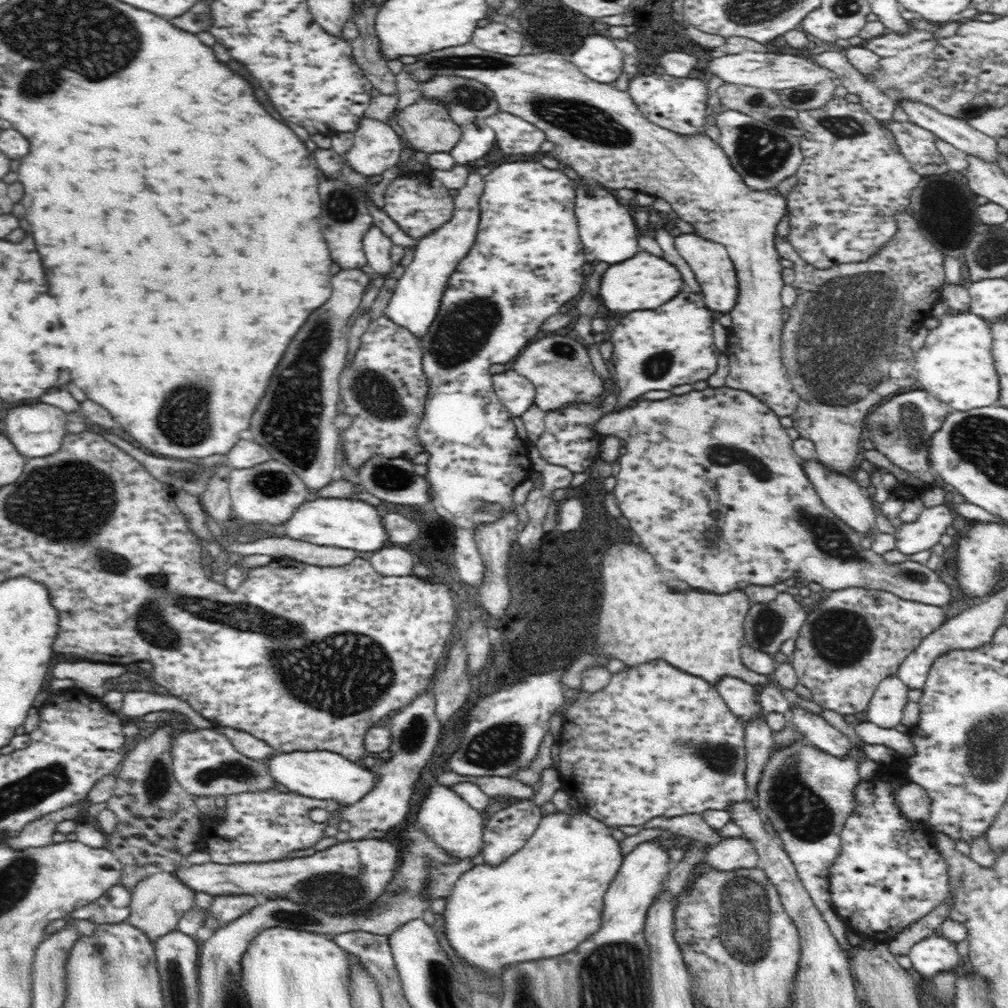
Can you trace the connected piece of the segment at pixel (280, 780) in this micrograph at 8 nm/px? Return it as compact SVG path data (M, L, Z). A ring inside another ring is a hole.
M312 750L310 753L276 753L264 759L270 765L272 776L281 789L300 794L317 801L333 801L342 807L363 801L376 783L376 774L360 762L352 762L344 755L327 750Z

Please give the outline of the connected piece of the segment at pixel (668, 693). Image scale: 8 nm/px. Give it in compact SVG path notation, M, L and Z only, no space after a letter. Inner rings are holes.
M652 661L634 668L627 668L618 673L612 673L611 679L606 687L594 693L577 690L572 693L564 712L562 733L557 740L559 743L559 762L556 768L561 779L561 790L568 797L574 798L580 804L580 809L595 820L602 821L610 828L620 826L640 827L646 825L656 816L683 816L686 814L701 815L706 810L728 811L731 804L748 800L749 786L745 784L745 723L735 714L732 714L729 706L719 695L715 685L709 685L706 681L691 674L682 673L674 669L666 661Z

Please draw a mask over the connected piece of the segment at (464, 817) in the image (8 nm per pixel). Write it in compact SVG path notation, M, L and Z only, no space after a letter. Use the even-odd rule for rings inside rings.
M434 784L418 811L418 826L431 844L438 845L454 862L474 858L484 843L485 815L470 807L449 787Z

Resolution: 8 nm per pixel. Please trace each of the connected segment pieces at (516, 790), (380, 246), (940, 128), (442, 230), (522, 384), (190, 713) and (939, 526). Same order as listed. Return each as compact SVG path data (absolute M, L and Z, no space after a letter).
M478 776L475 783L490 799L506 797L506 799L514 799L515 802L531 800L536 789L512 777Z
M370 226L364 234L363 251L367 258L366 269L386 277L395 265L390 256L393 242L377 226Z
M904 104L901 107L908 114L910 121L930 130L937 138L964 151L967 156L979 156L986 162L1000 160L996 140L974 131L972 125L968 125L967 119L946 117L936 109L922 104Z
M469 174L464 186L454 196L453 213L448 220L436 230L429 232L414 247L414 260L405 266L403 275L397 280L393 295L385 308L385 314L397 326L410 330L417 338L428 334L432 322L436 319L448 277L453 273L457 263L465 257L476 238L480 224L480 208L478 200L482 196L485 185L484 176Z
M515 370L494 374L493 390L503 406L513 416L522 416L535 400L535 387Z
M124 692L124 702L121 712L124 716L130 718L144 716L150 712L170 711L177 712L188 716L191 723L196 725L198 729L204 729L214 726L213 722L202 718L200 713L192 710L192 706L184 700L180 700L178 696L170 696L170 694L157 694L150 692Z
M945 503L924 509L917 520L902 523L894 532L895 548L909 555L921 550L930 550L934 544L940 542L942 534L954 520L952 506Z

